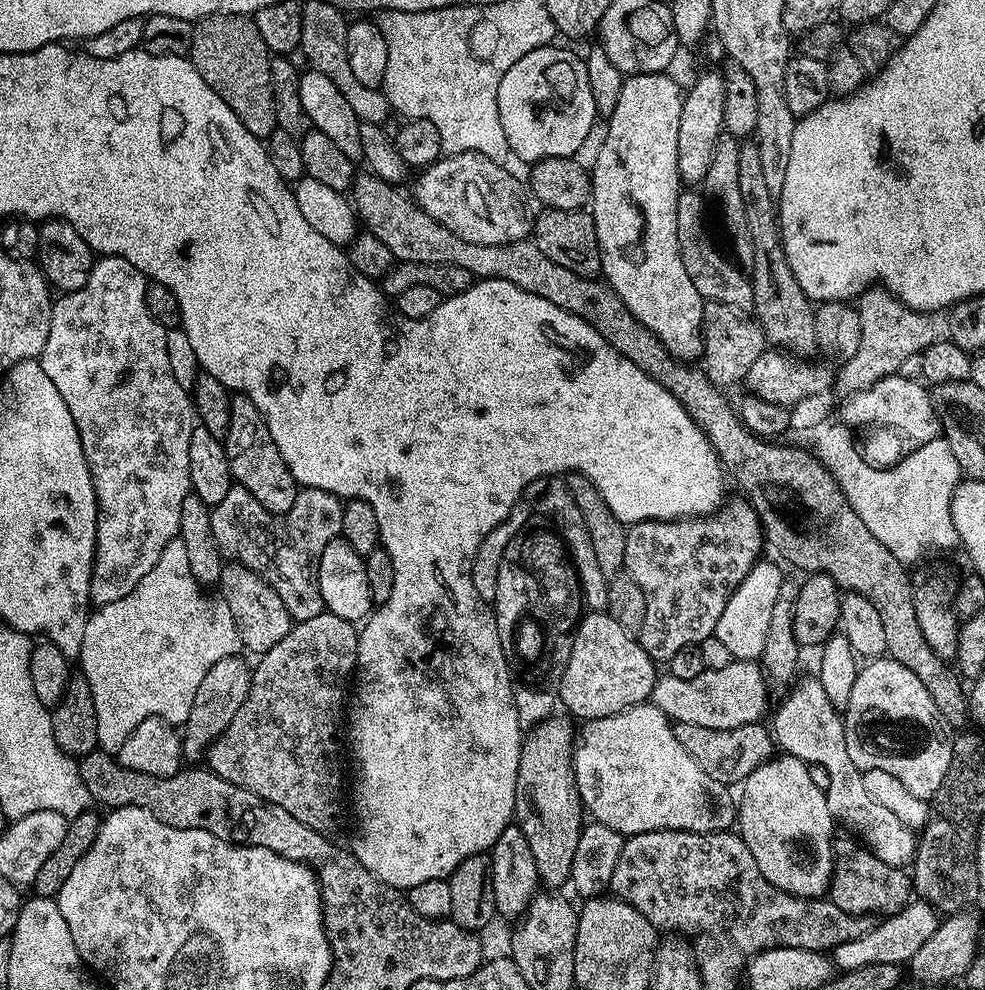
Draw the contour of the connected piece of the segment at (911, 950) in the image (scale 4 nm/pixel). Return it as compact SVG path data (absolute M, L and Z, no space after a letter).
M913 899L902 910L885 916L876 923L862 938L853 938L851 942L842 942L842 946L831 949L830 956L840 972L858 970L858 966L874 966L875 964L907 965L918 954L918 949L934 934L940 925L941 917L935 908L923 899Z

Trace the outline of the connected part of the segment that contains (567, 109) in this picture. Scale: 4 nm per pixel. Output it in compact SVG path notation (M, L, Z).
M556 47L535 48L518 58L498 86L498 116L502 118L509 153L527 162L545 160L548 156L575 157L598 123L583 59L568 48Z

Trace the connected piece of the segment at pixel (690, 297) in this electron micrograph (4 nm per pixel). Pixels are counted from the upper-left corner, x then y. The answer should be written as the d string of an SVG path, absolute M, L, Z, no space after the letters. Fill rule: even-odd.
M664 72L638 73L636 75L629 75L627 79L625 79L624 85L622 86L622 94L618 94L618 106L614 106L614 114L607 117L606 124L608 124L608 129L605 130L604 141L601 142L600 149L596 152L596 161L590 164L590 211L596 223L596 233L598 234L598 242L600 243L600 267L602 269L603 279L616 291L618 298L622 298L622 302L626 302L630 314L634 314L634 318L638 318L638 322L642 322L642 326L646 326L651 330L651 332L666 345L672 356L677 356L679 360L685 362L692 362L699 359L702 354L702 325L704 323L704 306L706 301L704 297L698 294L698 290L694 290L694 282L690 282L690 274L686 274L686 266L682 266L682 254L678 250L678 198L682 191L682 181L680 171L678 170L678 121L682 118L682 102L684 101L684 97L682 95L682 88L679 88L668 76L670 75Z

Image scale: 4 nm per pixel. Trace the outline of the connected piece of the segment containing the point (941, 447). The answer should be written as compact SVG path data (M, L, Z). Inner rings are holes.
M943 440L941 444L920 448L916 456L908 456L908 460L904 460L904 464L896 464L896 468L880 468L880 480L876 480L872 488L860 488L860 492L856 492L856 484L852 484L846 498L850 506L858 510L858 518L866 522L870 534L874 534L874 538L894 554L894 558L912 566L923 552L931 548L952 548L960 544L950 506L961 479L958 462L947 440Z

